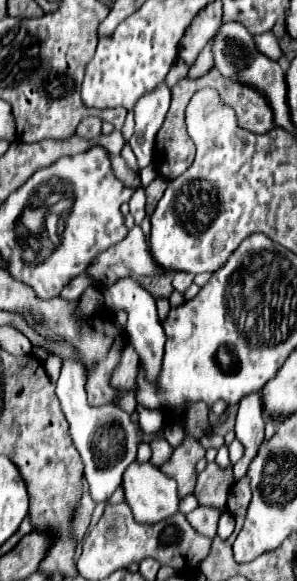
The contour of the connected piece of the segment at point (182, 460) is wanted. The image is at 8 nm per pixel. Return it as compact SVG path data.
M186 437L180 447L174 449L168 463L160 467L160 471L178 483L180 497L192 493L195 489L197 474L196 463L205 457L206 450L194 437Z

